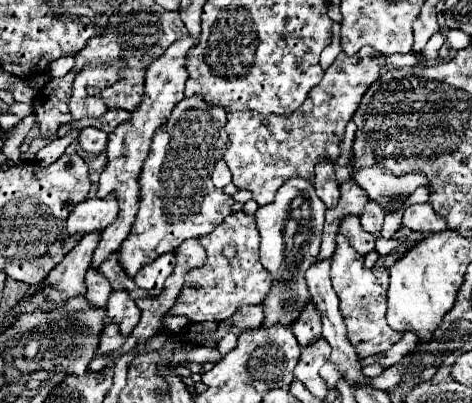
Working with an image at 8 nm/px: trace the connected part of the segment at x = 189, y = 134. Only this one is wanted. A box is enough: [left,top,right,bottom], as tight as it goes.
[119,95,235,277]

